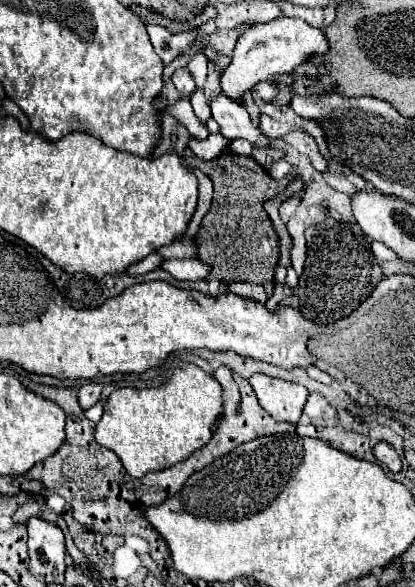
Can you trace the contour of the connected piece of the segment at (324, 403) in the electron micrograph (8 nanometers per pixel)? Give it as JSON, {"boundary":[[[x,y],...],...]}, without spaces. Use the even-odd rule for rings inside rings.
{"boundary":[[[309,393],[307,403],[303,407],[303,413],[311,419],[323,419],[323,421],[337,417],[337,411],[329,405],[329,401],[321,393]]]}

